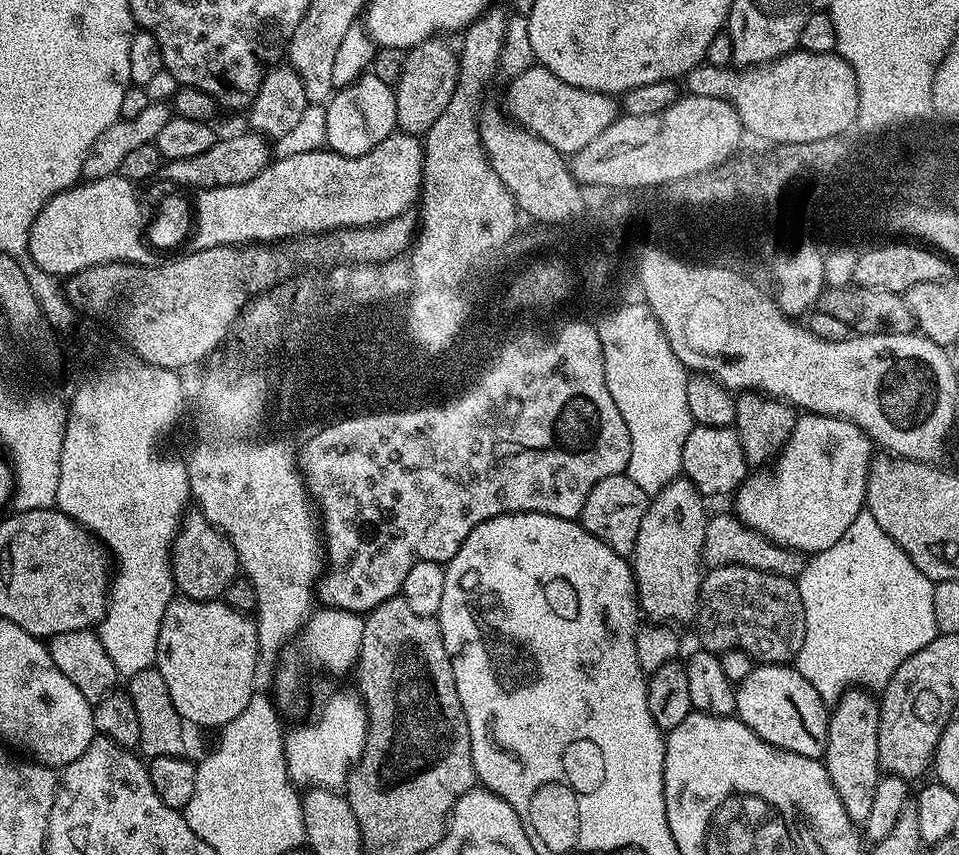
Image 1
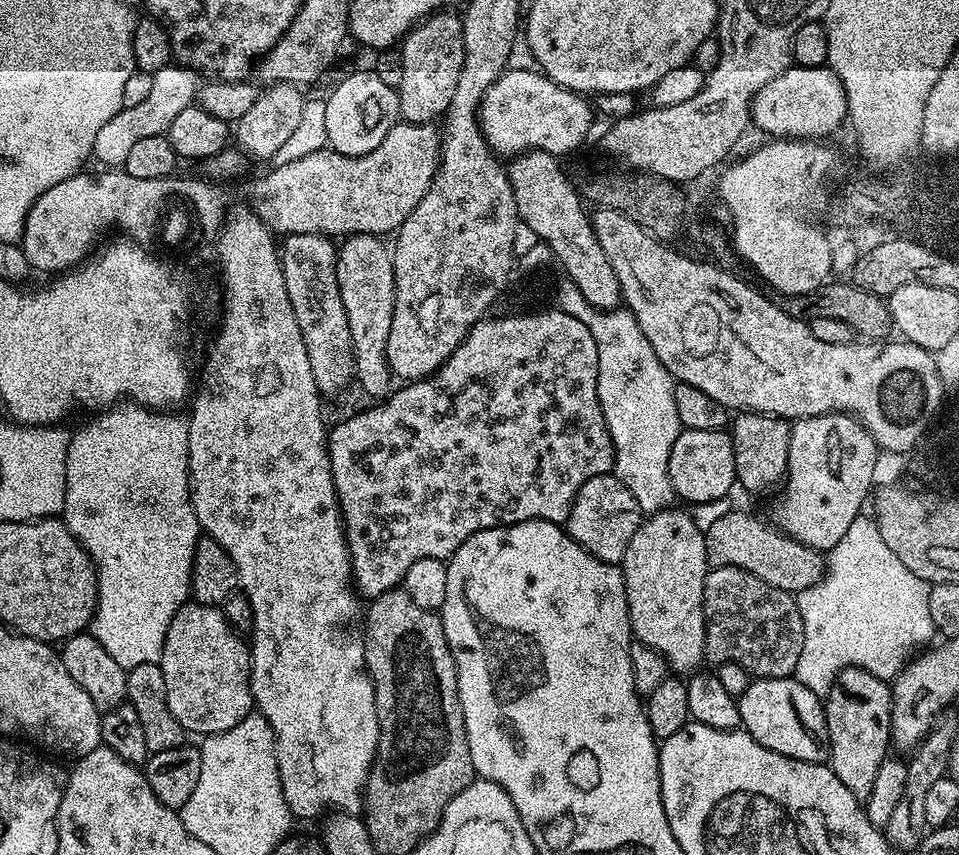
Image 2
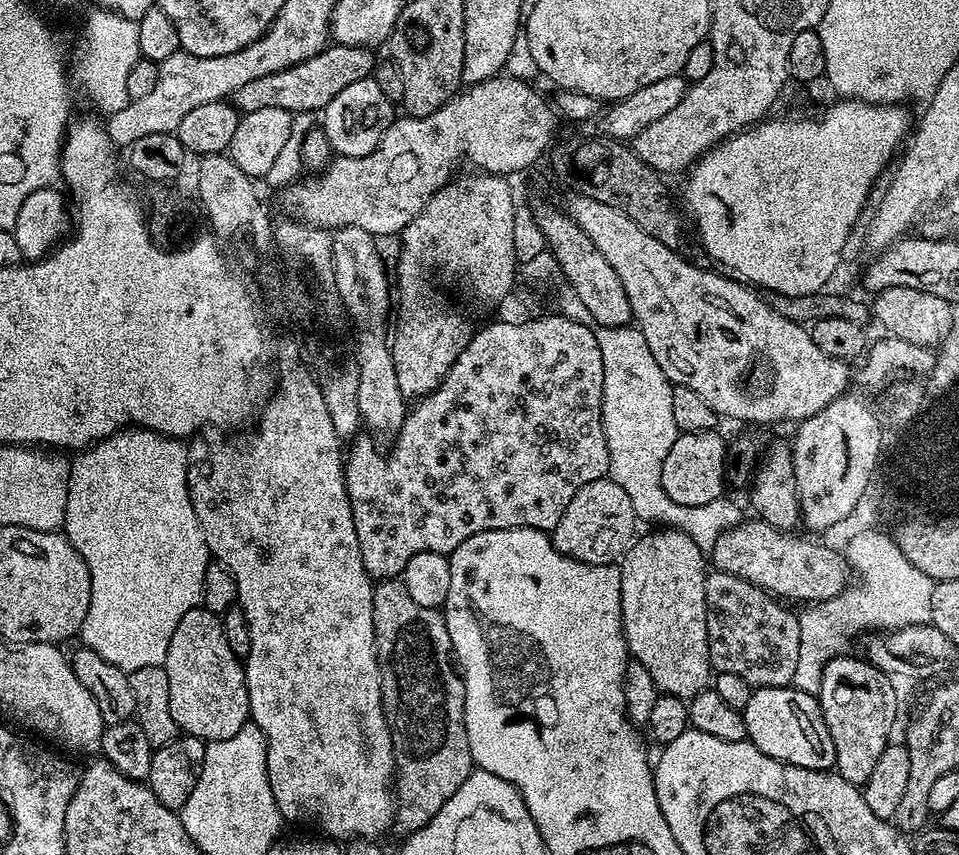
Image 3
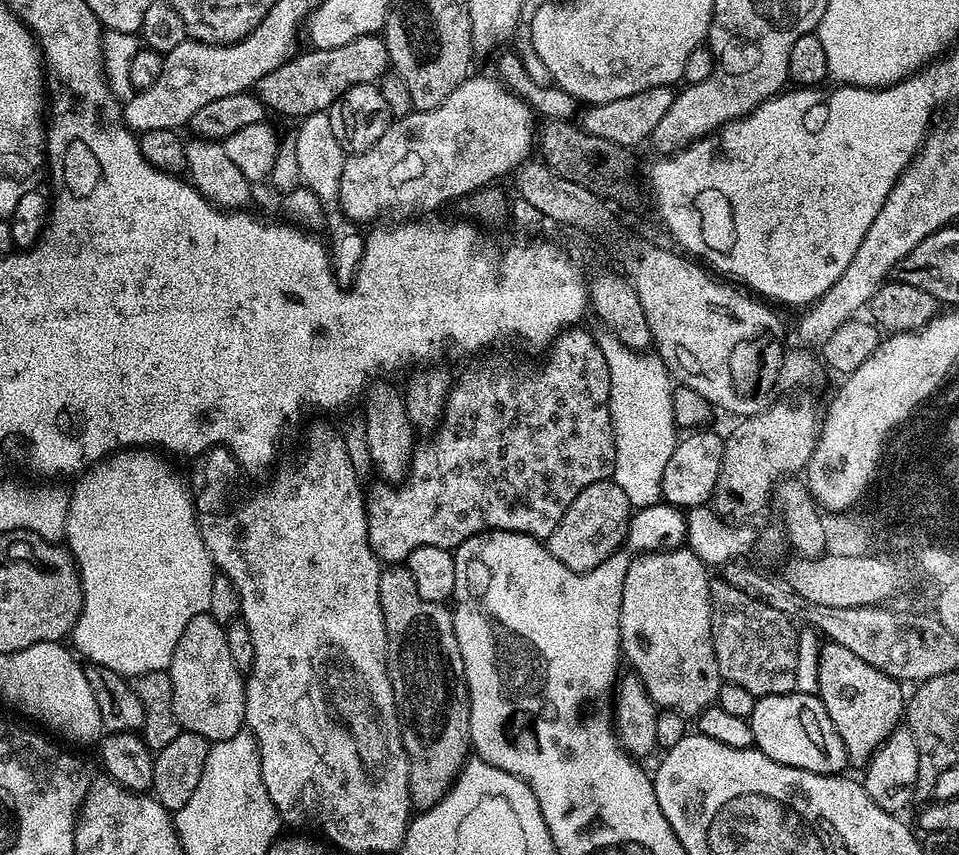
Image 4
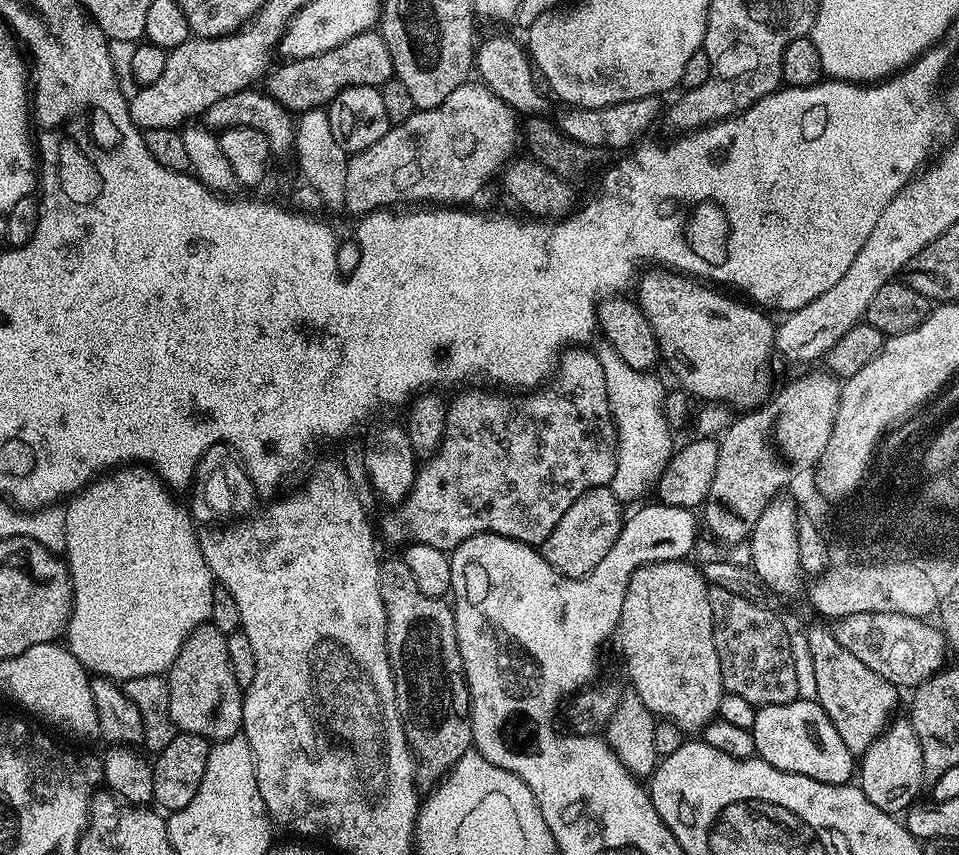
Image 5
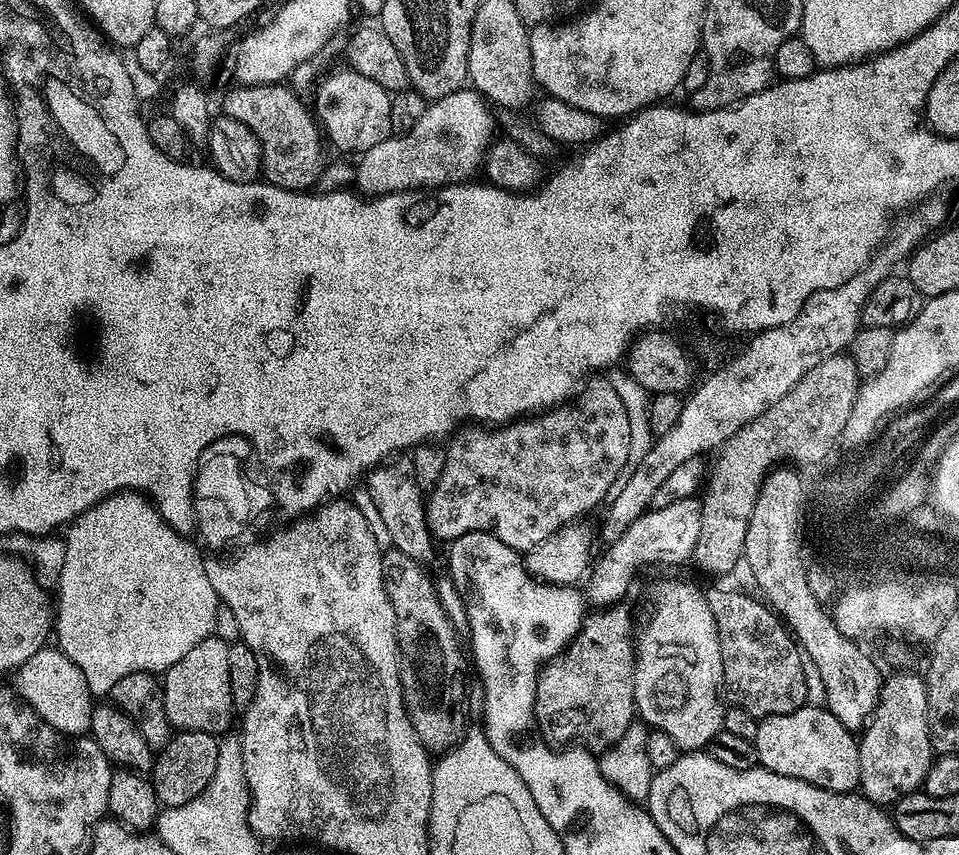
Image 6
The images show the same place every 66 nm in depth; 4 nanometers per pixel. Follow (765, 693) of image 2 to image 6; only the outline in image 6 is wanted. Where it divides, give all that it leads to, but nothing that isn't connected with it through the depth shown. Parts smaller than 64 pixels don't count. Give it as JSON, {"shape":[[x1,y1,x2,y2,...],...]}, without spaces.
{"shape":[[805,706,790,714,765,716,754,741,760,764,774,774,798,778,831,792,856,792,860,786,857,737,824,706]]}

